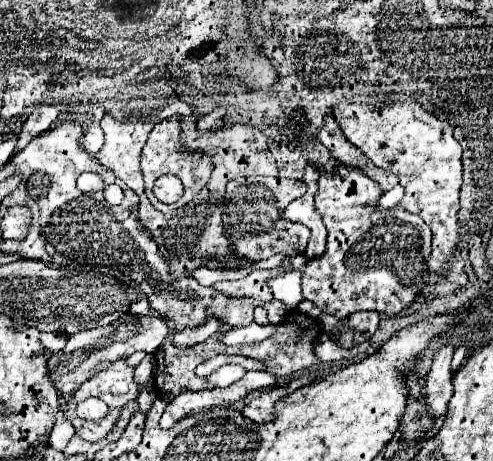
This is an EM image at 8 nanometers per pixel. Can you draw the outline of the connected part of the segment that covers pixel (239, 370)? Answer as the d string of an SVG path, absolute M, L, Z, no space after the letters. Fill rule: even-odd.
M228 364L228 366L218 368L218 370L216 370L212 376L208 376L208 380L210 380L212 384L216 384L218 388L226 388L226 386L230 386L232 382L240 380L244 374L246 374L246 370L244 370L242 366Z

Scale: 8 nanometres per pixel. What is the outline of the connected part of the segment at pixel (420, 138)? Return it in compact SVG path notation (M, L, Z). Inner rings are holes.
M418 96L418 100L408 100L408 102L394 102L394 104L384 104L380 108L370 106L370 104L358 104L358 102L340 102L336 106L336 122L338 126L344 130L346 138L358 146L378 168L384 168L392 174L398 176L398 172L406 172L406 194L404 198L398 202L400 208L418 214L432 230L432 254L428 260L428 266L432 272L446 272L446 262L450 258L450 254L456 248L458 242L458 194L460 194L460 186L462 186L462 148L460 144L454 140L452 136L452 126L448 126L446 122L438 120L432 112L430 112L430 100L426 100L426 96ZM414 186L422 186L422 198L420 192L414 192Z

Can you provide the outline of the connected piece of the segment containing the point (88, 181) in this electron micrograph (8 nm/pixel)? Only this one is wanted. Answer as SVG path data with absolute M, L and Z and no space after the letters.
M84 174L78 178L78 188L80 190L102 190L104 188L104 182L98 174Z

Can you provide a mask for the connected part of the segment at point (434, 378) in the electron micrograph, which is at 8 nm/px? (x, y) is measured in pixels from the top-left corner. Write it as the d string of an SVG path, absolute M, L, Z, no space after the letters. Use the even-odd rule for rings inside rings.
M444 344L434 354L434 362L426 378L424 396L426 396L428 416L432 420L444 418L444 414L448 412L448 402L452 398L452 374L450 374L452 354L454 354L454 348L450 344Z

